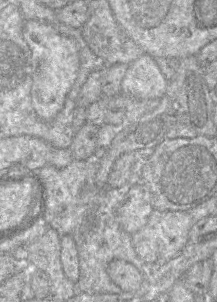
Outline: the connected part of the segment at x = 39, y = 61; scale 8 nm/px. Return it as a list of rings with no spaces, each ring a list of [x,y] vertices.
[[[26,20],[23,37],[31,51],[32,105],[43,121],[52,121],[64,107],[80,68],[78,43],[59,33],[52,25],[39,20]]]

